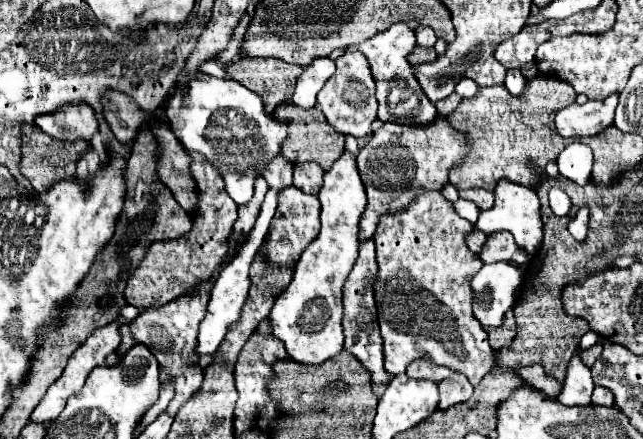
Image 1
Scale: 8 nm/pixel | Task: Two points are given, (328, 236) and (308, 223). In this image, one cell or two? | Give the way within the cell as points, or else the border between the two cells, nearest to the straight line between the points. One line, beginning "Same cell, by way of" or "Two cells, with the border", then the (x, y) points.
Two cells, with the border (292, 271), (296, 267), (303, 251), (307, 249), (321, 231), (320, 202), (317, 196)

